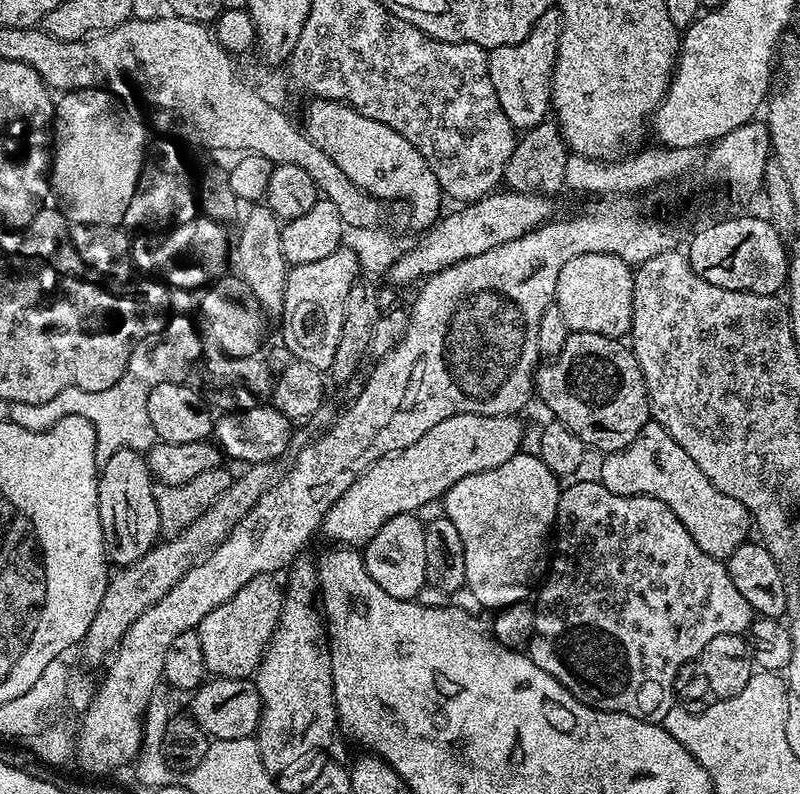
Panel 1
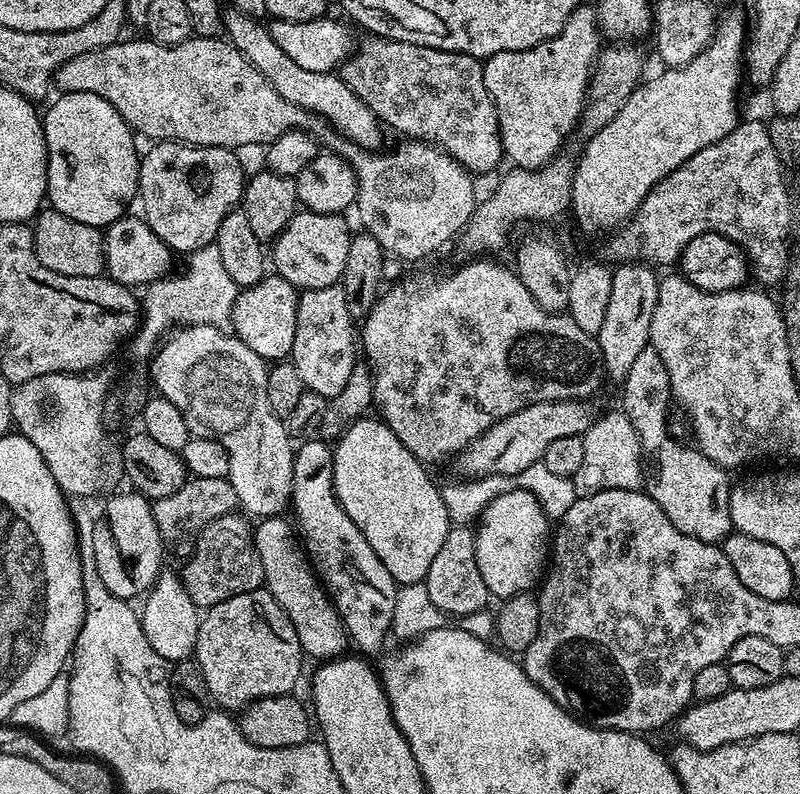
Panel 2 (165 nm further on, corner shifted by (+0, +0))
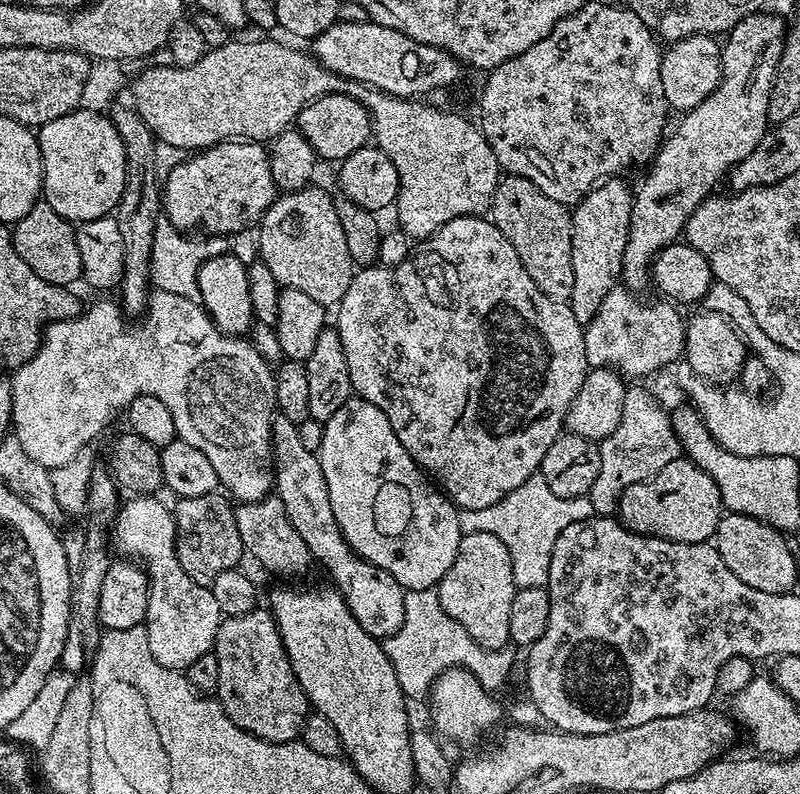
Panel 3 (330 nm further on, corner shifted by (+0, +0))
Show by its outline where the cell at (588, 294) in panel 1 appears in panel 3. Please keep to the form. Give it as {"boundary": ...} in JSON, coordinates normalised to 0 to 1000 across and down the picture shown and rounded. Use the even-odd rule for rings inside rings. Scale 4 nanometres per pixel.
{"boundary":[[[779,360],[765,363],[753,375],[753,385],[748,385],[740,404],[729,409],[736,465],[766,463],[781,476],[810,474],[834,458],[844,460],[844,453],[854,450],[858,403],[850,399],[851,389],[840,380],[804,383],[800,377]]]}

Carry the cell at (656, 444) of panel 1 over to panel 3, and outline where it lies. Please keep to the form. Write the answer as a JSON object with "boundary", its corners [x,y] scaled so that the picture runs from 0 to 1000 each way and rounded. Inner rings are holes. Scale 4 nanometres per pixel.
{"boundary":[[[859,577],[840,579],[813,605],[788,612],[776,622],[773,639],[775,659],[790,670],[859,685],[889,681],[901,649],[900,618],[893,602]]]}

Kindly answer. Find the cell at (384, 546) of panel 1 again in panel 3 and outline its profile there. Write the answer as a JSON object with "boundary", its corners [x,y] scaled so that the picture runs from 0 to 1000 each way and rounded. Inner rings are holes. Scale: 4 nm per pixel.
{"boundary":[[[438,501],[411,529],[404,530],[404,535],[403,562],[398,571],[400,586],[403,587],[403,597],[408,602],[408,617],[413,622],[413,637],[418,642],[418,652],[423,652],[423,662],[428,668],[435,686],[458,708],[483,718],[483,723],[493,727],[508,743],[511,741],[518,743],[545,741],[550,734],[550,729],[558,723],[558,718],[563,718],[563,712],[568,708],[569,700],[573,699],[573,688],[575,686],[578,671],[575,668],[575,645],[570,636],[531,598],[525,586],[518,582],[518,577],[513,577],[508,562],[503,562],[503,557],[498,557],[498,547],[493,547],[483,521],[478,521],[478,516],[473,516],[473,511],[449,501]]]}

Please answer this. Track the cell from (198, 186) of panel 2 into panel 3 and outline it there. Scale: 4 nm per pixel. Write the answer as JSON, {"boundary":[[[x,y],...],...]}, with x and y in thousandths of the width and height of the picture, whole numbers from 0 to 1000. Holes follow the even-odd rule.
{"boundary":[[[280,176],[275,181],[270,181],[266,186],[258,186],[236,195],[234,199],[230,199],[225,207],[208,217],[203,227],[203,267],[208,273],[209,281],[216,282],[219,287],[226,288],[231,293],[240,295],[246,291],[244,287],[251,287],[251,293],[255,295],[294,298],[296,296],[295,292],[305,292],[309,287],[319,288],[321,283],[324,283],[326,275],[333,270],[333,264],[344,254],[346,246],[348,238],[339,218],[336,188],[331,185],[329,180],[319,176]]]}

